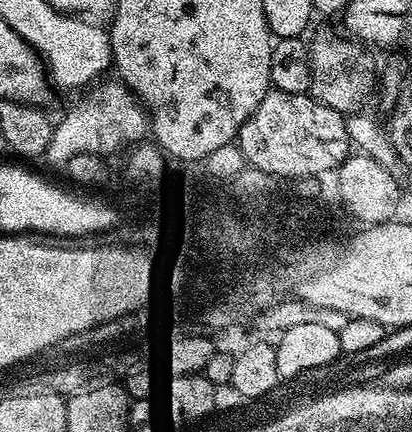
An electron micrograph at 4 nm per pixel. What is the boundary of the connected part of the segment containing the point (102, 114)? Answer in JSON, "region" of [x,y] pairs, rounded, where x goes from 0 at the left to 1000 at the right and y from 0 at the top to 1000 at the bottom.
{"region":[[[286,183],[252,185],[233,194],[214,225],[201,225],[146,280],[131,282],[109,373],[124,382],[160,387],[177,359],[279,354],[306,326],[337,331],[362,308],[362,264],[345,234],[320,215],[311,197]]]}

